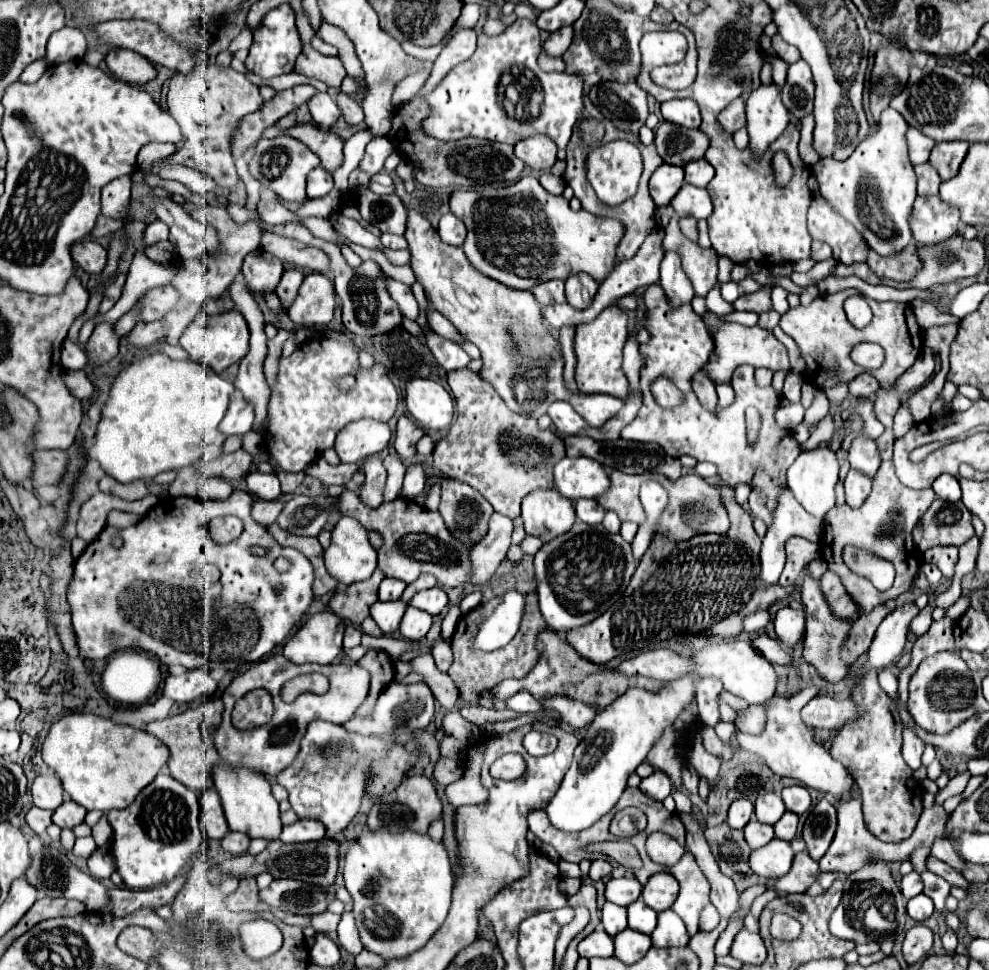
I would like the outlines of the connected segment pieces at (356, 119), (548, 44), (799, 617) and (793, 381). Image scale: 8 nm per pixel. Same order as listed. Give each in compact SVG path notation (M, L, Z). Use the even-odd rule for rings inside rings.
M340 93L338 95L338 107L342 109L342 115L344 115L348 125L360 125L364 121L364 109L362 109L360 101L356 101L354 97Z
M562 27L560 31L550 33L550 37L544 41L544 51L548 55L564 55L570 43L572 43L572 27Z
M782 607L774 617L774 629L780 643L794 649L804 637L804 611Z
M788 373L786 381L784 381L784 397L794 403L800 401L800 385L802 385L802 375Z

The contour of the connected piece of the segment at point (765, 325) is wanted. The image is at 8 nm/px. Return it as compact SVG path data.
M766 311L766 313L760 315L758 325L760 325L762 329L766 329L766 331L772 331L772 329L778 325L778 321L780 321L780 315L778 315L776 311Z

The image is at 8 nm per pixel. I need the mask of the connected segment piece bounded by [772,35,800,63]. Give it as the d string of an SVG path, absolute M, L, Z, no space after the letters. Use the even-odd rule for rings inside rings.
M774 35L774 37L772 37L772 47L774 47L774 51L778 53L778 57L784 59L786 63L794 63L794 61L800 59L800 51L796 51L796 47L784 43L784 39L782 39L780 35Z

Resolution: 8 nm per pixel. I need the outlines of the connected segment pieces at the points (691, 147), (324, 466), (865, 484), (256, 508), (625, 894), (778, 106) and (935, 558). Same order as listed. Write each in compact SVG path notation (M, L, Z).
M668 121L654 129L654 145L670 165L684 165L690 159L700 159L708 149L708 137L700 129L686 129Z
M319 457L318 460L309 464L305 469L304 473L308 476L319 479L323 484L327 486L331 485L346 485L352 475L356 473L356 469L360 467L360 463L352 463L352 465L328 465L323 457Z
M850 469L844 479L844 487L846 487L846 503L850 507L860 507L860 503L864 503L864 499L870 493L872 479L868 475L864 475L862 471Z
M256 499L252 505L252 517L254 517L254 521L258 521L262 525L272 525L272 523L276 523L282 509L284 509L284 501L278 501L278 499L276 501L260 501L260 499Z
M626 875L622 879L610 879L606 883L606 901L628 907L630 903L634 903L642 893L642 885L638 883L638 879L634 875Z
M760 85L746 99L746 129L750 137L750 149L754 157L768 151L790 123L790 113L780 99L778 87Z
M932 547L924 551L924 561L936 565L946 579L952 579L954 565L958 561L958 547Z

